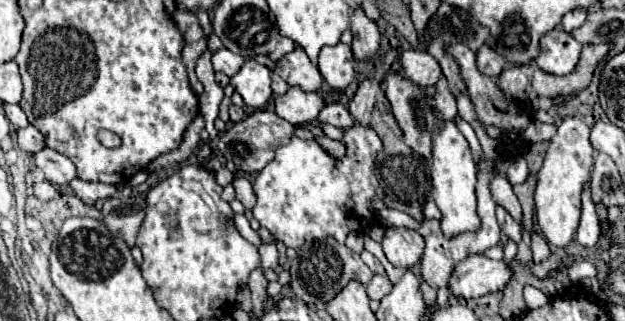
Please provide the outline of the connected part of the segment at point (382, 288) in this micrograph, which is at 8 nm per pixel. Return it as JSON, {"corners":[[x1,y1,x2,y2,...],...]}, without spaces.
{"corners":[[374,275,372,281,366,285,368,297,370,297,370,299,376,299,376,301,380,301,384,295,388,295,390,289,392,289,390,279,386,279,386,277,382,277,382,275]]}

